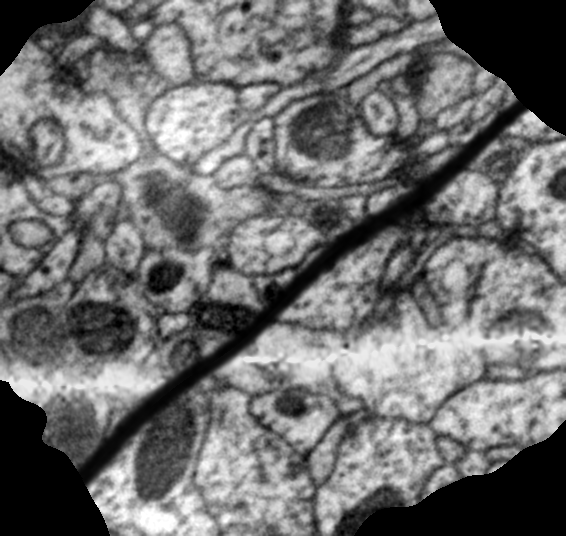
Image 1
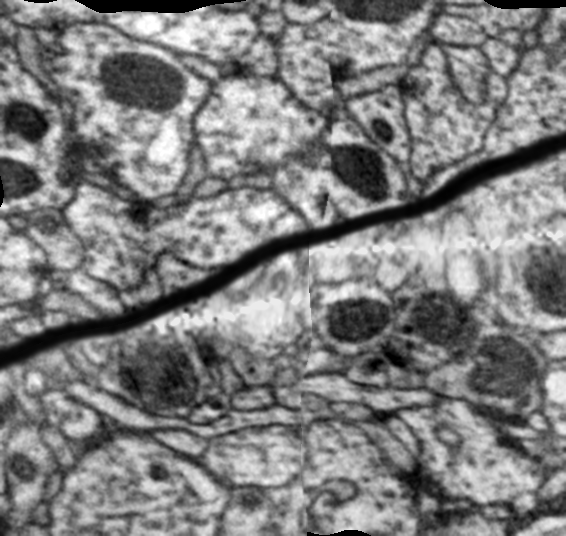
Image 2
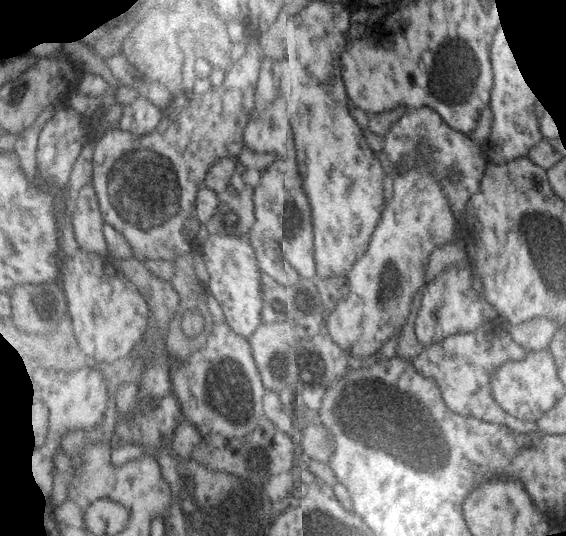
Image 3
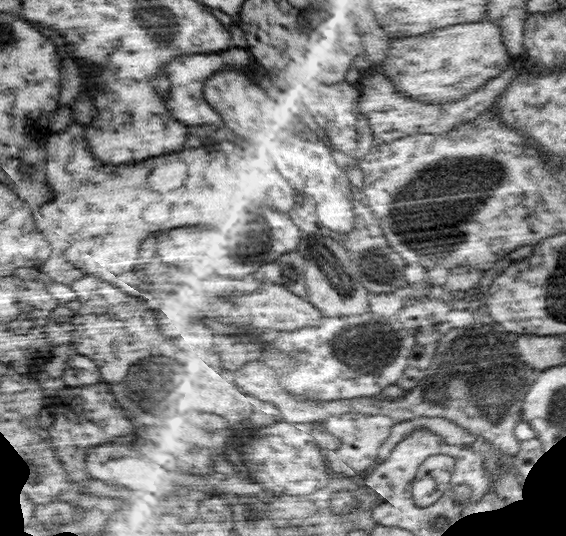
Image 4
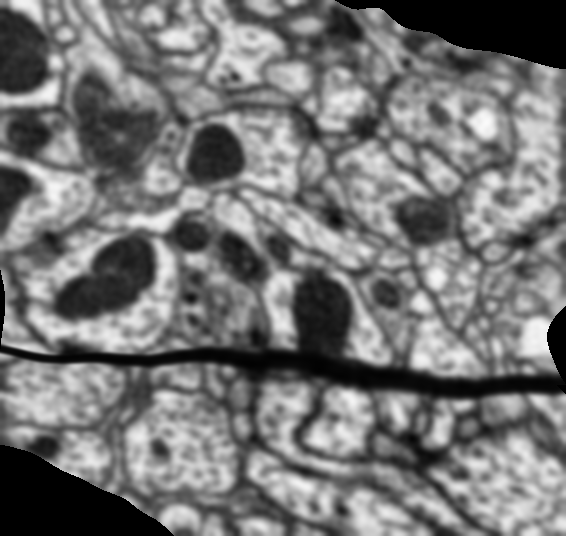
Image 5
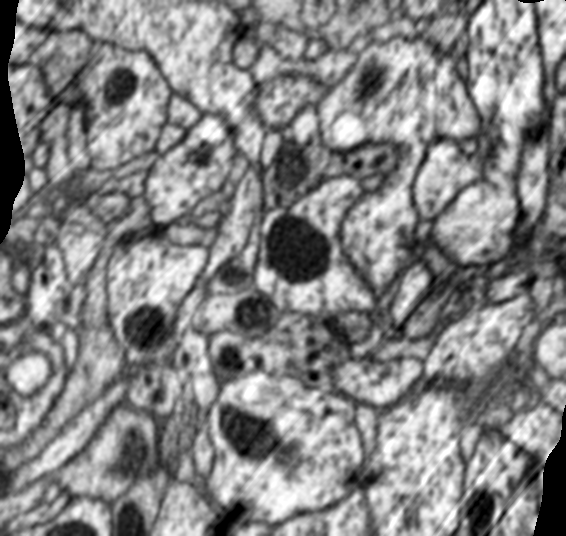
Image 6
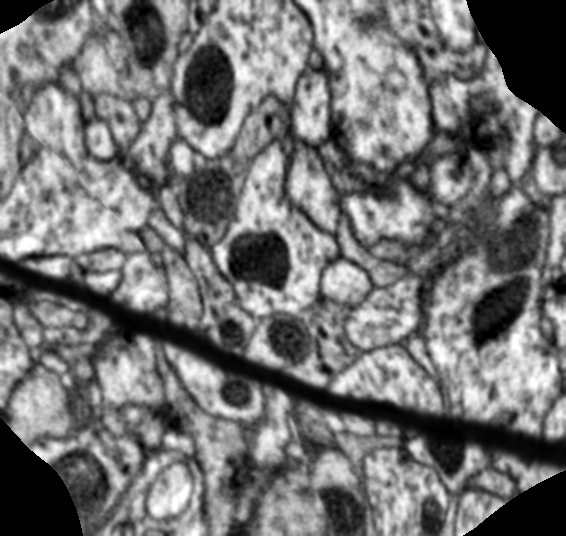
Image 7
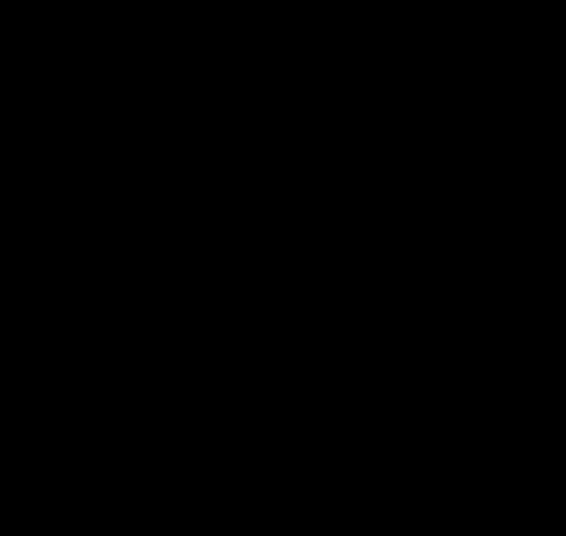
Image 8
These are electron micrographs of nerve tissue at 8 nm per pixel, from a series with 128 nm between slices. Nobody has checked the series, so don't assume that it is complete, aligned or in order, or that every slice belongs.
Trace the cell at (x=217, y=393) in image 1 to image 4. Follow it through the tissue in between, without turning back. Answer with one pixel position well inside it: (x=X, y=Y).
(x=394, y=116)

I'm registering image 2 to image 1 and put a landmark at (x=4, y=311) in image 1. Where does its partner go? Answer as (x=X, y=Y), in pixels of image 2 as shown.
(x=512, y=399)

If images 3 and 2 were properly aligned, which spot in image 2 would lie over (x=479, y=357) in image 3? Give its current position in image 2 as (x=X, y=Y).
(x=429, y=108)

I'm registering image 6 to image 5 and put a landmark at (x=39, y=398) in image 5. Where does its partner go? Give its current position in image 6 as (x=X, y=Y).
(x=432, y=505)

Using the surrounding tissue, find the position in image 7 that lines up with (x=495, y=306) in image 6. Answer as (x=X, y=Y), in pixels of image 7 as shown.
(x=458, y=186)

